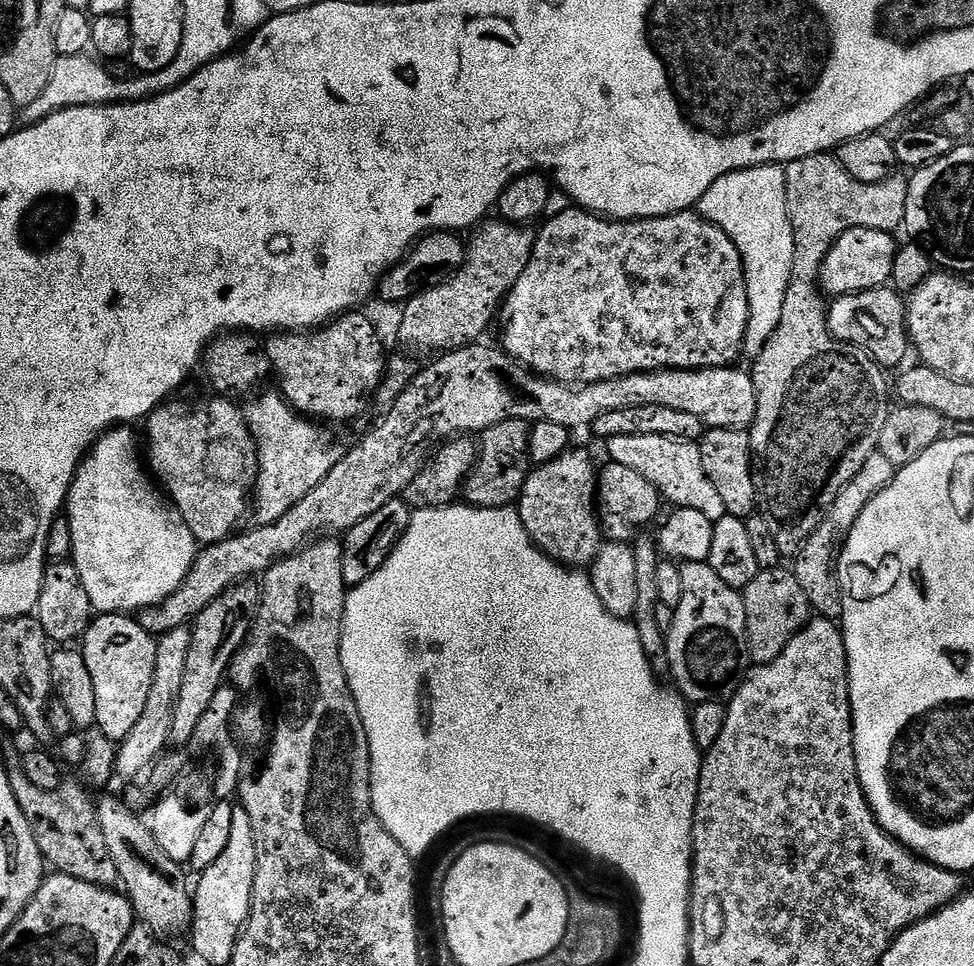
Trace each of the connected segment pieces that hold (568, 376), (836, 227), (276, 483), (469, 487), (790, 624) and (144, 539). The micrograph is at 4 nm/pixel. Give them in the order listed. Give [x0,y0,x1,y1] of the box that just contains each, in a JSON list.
[[502,206,748,386],[750,152,908,558],[242,391,346,525],[462,420,530,508],[742,567,813,666],[66,426,198,614]]

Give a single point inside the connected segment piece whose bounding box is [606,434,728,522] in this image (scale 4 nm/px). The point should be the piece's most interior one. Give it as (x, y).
(674, 467)

